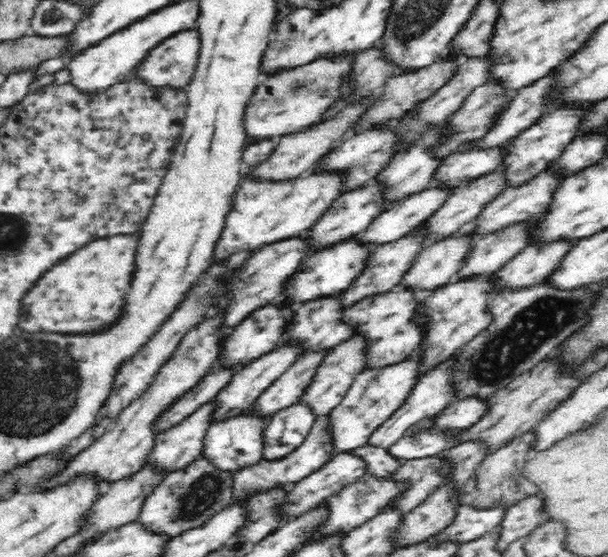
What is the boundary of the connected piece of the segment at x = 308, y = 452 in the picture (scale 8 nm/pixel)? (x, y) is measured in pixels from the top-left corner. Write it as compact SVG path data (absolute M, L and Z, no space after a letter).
M317 416L312 424L310 433L306 439L294 451L277 460L261 459L258 463L241 467L238 471L233 472L231 485L231 503L243 504L245 500L256 494L266 492L268 489L285 489L298 483L313 471L320 469L330 460L329 451L331 442L327 432L327 416Z

